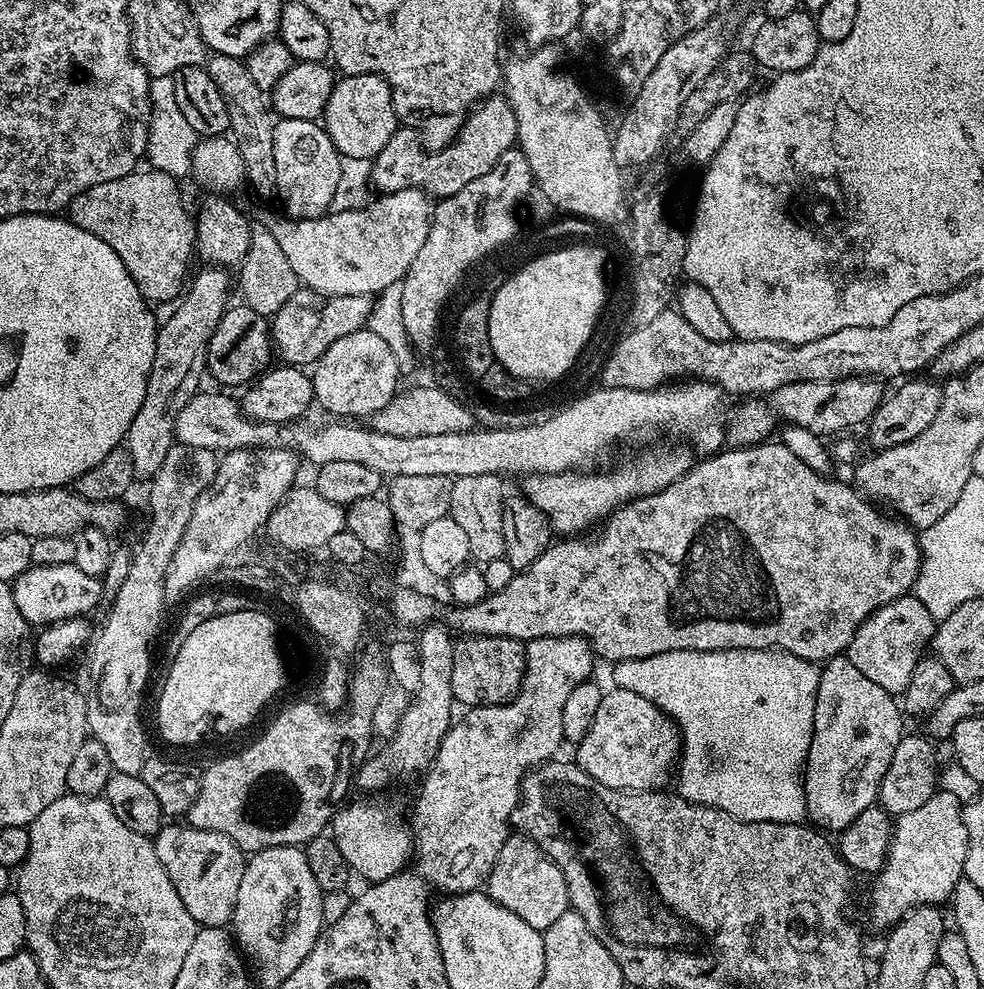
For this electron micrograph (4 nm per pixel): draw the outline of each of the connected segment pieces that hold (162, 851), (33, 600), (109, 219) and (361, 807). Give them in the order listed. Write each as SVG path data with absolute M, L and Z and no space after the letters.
M187 822L165 823L156 833L154 843L162 870L170 874L170 882L174 882L178 898L182 898L182 906L186 906L197 926L219 928L227 925L238 902L238 886L242 886L246 856L241 848L226 838L226 834L193 828Z
M33 564L16 580L11 581L14 604L33 626L61 624L63 620L87 617L104 596L104 585L97 577L78 570L76 564L66 566L38 566Z
M137 170L122 178L114 178L114 182L90 186L90 190L78 194L78 198L68 203L66 215L79 231L89 232L93 238L106 242L106 246L114 250L118 258L122 258L125 272L130 274L145 300L163 302L177 299L185 291L186 277L189 275L188 259L194 256L196 230L193 217L184 209L184 200L176 185L179 184L177 177L165 172L147 171Z
M356 800L337 811L330 821L332 841L342 850L349 869L364 882L375 882L396 876L409 867L414 856L412 829L396 804L384 800Z

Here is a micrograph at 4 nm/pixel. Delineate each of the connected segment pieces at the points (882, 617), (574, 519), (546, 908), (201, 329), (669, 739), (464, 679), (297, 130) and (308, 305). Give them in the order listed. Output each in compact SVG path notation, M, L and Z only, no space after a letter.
M909 594L874 610L874 614L870 614L870 618L858 626L846 655L850 662L854 662L854 666L858 666L860 673L870 678L870 682L882 686L882 690L892 696L899 697L906 686L910 686L910 674L914 674L914 666L918 666L920 657L925 655L931 645L936 625L937 621L933 620L930 610L922 606L915 594Z
M672 448L669 452L652 452L645 460L628 460L625 464L618 465L613 472L584 470L558 474L528 474L523 477L522 492L548 516L553 533L572 538L595 529L628 501L637 500L639 496L649 496L670 486L684 475L693 463L694 457L686 449Z
M523 834L509 835L502 850L498 850L498 862L494 862L492 873L488 876L486 891L490 899L498 902L498 906L510 910L510 914L518 914L526 926L534 926L534 930L542 934L570 908L562 870L558 870L556 863Z
M206 266L194 276L195 274L191 277L186 291L181 297L177 313L157 327L154 361L151 363L150 374L147 376L146 395L142 400L142 405L138 408L138 413L134 414L134 419L130 422L130 429L128 429L125 436L124 446L130 452L131 457L134 458L135 476L142 482L151 480L154 474L158 472L159 467L162 466L169 450L175 443L175 420L182 408L201 389L200 380L207 371L208 342L230 304L228 298L232 278L225 269Z
M609 687L598 705L598 714L586 734L576 745L575 763L602 786L630 792L660 790L669 783L682 755L680 729L658 706L634 690Z
M466 636L455 641L450 686L457 705L482 708L486 704L506 704L519 692L526 670L525 641L501 636Z
M276 120L274 130L274 166L278 166L276 190L278 200L284 203L283 211L293 220L309 220L325 215L333 207L338 178L340 158L334 142L330 142L327 132L317 121Z
M299 287L299 290L288 299L288 302L280 310L274 313L270 317L270 327L271 327L271 339L274 345L274 352L277 357L281 356L281 361L284 361L287 365L295 367L307 367L315 365L315 363L320 359L322 354L326 352L338 340L338 338L344 338L348 334L356 333L358 330L367 327L369 316L372 313L373 306L375 304L375 299L370 295L324 295L321 292L314 291L312 288Z

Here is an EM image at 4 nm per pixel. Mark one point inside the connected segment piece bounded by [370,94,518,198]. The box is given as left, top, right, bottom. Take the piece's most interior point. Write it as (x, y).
(404, 163)

